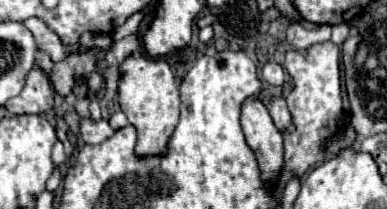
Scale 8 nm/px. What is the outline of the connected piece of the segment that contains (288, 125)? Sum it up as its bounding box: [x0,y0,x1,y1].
[266,97,292,131]

